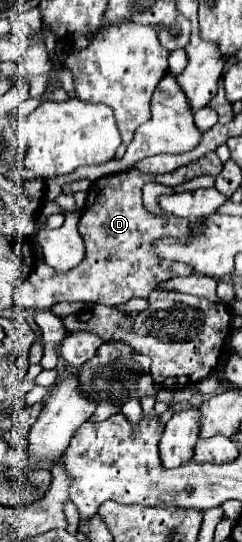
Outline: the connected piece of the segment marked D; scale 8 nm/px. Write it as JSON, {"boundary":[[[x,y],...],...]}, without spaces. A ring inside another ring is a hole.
{"boundary":[[[207,153],[203,159],[199,159],[195,163],[183,165],[183,167],[171,171],[171,173],[157,175],[157,177],[143,175],[139,171],[123,171],[123,173],[105,175],[105,177],[93,181],[89,191],[87,191],[85,211],[83,211],[83,215],[79,219],[79,235],[83,237],[83,243],[85,243],[85,259],[77,267],[67,271],[67,273],[57,273],[57,271],[51,273],[51,267],[45,261],[39,261],[37,267],[33,269],[33,273],[27,277],[27,281],[17,289],[17,297],[19,297],[17,303],[21,307],[25,307],[25,309],[35,309],[35,311],[51,309],[55,303],[61,303],[61,301],[99,303],[99,305],[107,305],[107,307],[113,307],[113,309],[121,309],[133,297],[147,299],[149,292],[152,292],[161,281],[167,281],[167,279],[173,279],[173,277],[177,276],[191,275],[193,269],[189,269],[189,265],[177,265],[177,263],[161,265],[163,261],[157,261],[157,257],[153,257],[153,253],[149,249],[151,239],[157,239],[157,237],[185,237],[185,229],[189,227],[189,221],[183,219],[183,217],[177,217],[177,215],[169,215],[169,213],[163,213],[163,215],[149,213],[143,207],[143,201],[141,201],[141,187],[145,183],[149,183],[149,181],[157,181],[161,185],[175,187],[175,185],[181,185],[181,183],[185,183],[185,181],[189,181],[189,179],[193,179],[197,175],[213,175],[213,177],[217,177],[221,173],[221,169],[223,169],[223,163],[219,161],[219,157],[215,153]],[[133,243],[139,243],[139,245],[143,245],[143,249],[149,249],[149,251],[135,251]]]}

